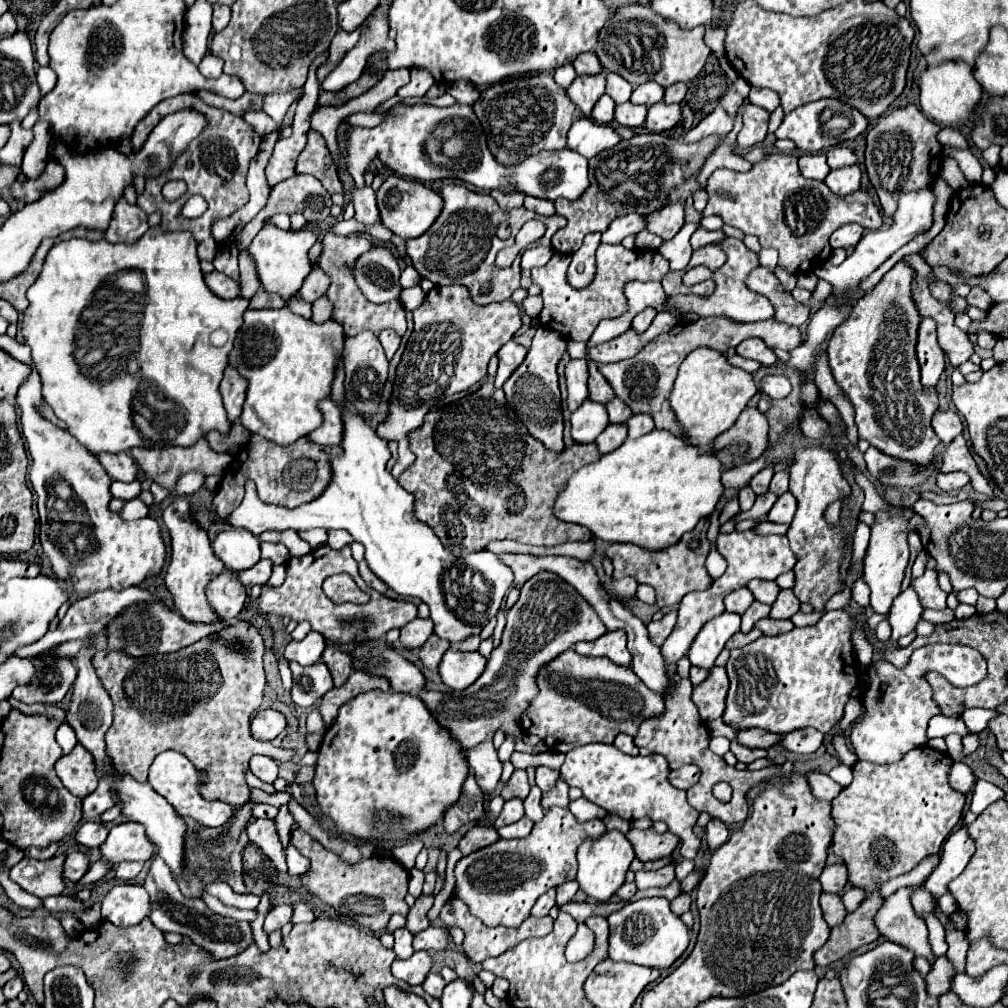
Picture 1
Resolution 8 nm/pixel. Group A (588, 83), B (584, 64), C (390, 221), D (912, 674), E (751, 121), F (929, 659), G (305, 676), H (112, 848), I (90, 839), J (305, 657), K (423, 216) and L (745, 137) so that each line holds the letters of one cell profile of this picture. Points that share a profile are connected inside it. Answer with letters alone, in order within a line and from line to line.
A
B
C K
D F
E L
G
H
I
J

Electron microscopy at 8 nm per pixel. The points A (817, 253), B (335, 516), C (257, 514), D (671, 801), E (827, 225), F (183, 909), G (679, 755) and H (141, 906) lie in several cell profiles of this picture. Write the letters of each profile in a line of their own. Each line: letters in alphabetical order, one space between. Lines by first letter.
A E
B C
D
F
G
H

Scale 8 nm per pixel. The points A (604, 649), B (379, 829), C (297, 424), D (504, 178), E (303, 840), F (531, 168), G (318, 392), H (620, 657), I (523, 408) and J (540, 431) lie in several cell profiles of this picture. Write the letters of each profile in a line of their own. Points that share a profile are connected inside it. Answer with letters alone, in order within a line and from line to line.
A H
B
C G
D F
E
I J

